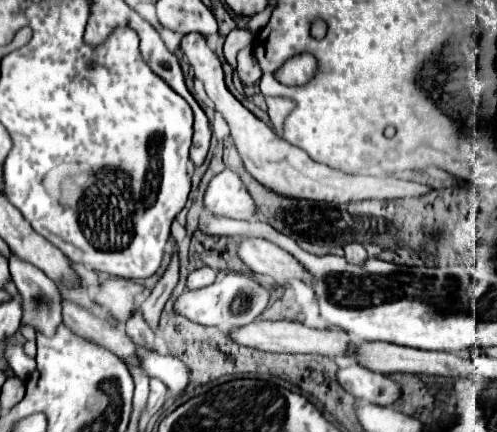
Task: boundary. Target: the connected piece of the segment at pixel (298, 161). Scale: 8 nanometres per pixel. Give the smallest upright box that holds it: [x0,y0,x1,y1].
[181,33,431,203]

